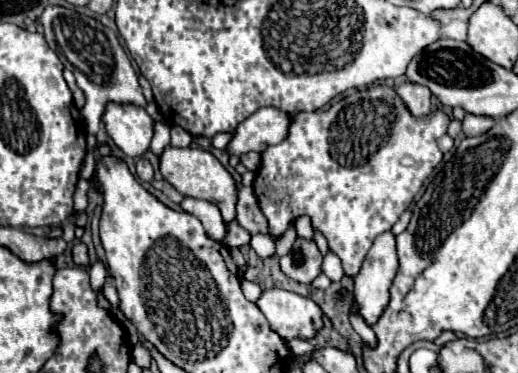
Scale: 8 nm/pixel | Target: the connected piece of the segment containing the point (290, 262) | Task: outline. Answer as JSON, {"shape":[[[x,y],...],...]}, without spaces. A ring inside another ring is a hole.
{"shape":[[[296,237],[292,251],[280,257],[280,267],[286,277],[298,283],[312,283],[322,271],[322,253],[314,241]]]}

